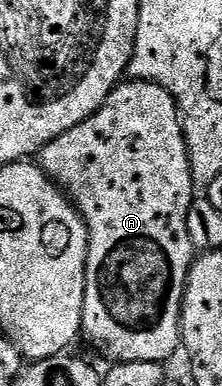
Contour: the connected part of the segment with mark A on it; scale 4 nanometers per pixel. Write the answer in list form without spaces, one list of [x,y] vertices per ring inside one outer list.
[[[122,80],[117,83],[117,87],[112,90],[107,96],[105,103],[97,109],[96,112],[87,120],[83,120],[83,124],[75,124],[75,128],[71,128],[67,132],[63,132],[63,136],[59,136],[55,140],[51,140],[39,151],[39,165],[41,171],[49,177],[50,180],[57,185],[57,189],[69,199],[77,208],[78,214],[81,215],[85,222],[85,227],[89,233],[89,247],[87,248],[87,268],[85,269],[85,295],[83,296],[83,316],[81,317],[81,334],[93,346],[98,346],[103,353],[110,359],[110,363],[116,364],[118,362],[160,362],[162,364],[168,363],[168,358],[172,356],[176,350],[182,349],[183,343],[181,341],[181,305],[185,299],[185,285],[187,284],[187,276],[189,270],[193,267],[195,261],[195,249],[191,242],[191,236],[188,234],[188,210],[191,208],[195,199],[195,187],[193,185],[193,177],[191,176],[191,164],[189,163],[189,149],[185,143],[185,133],[181,127],[181,114],[177,110],[177,102],[172,98],[165,89],[154,82],[138,82],[136,80]]]

